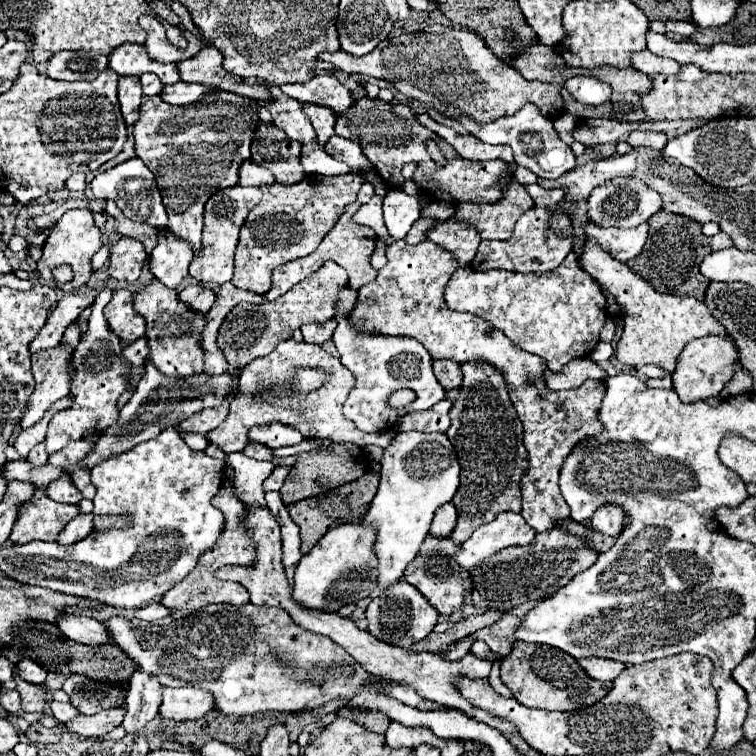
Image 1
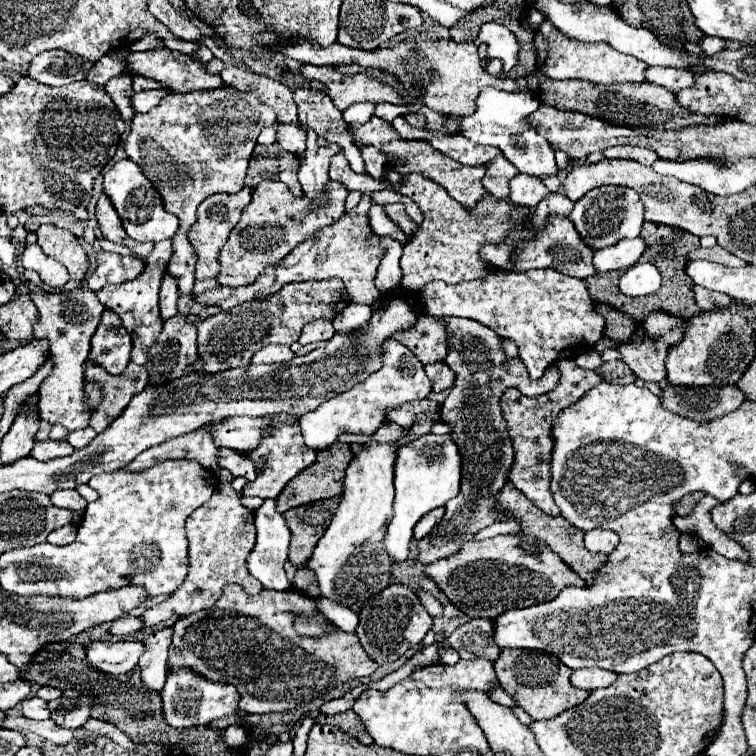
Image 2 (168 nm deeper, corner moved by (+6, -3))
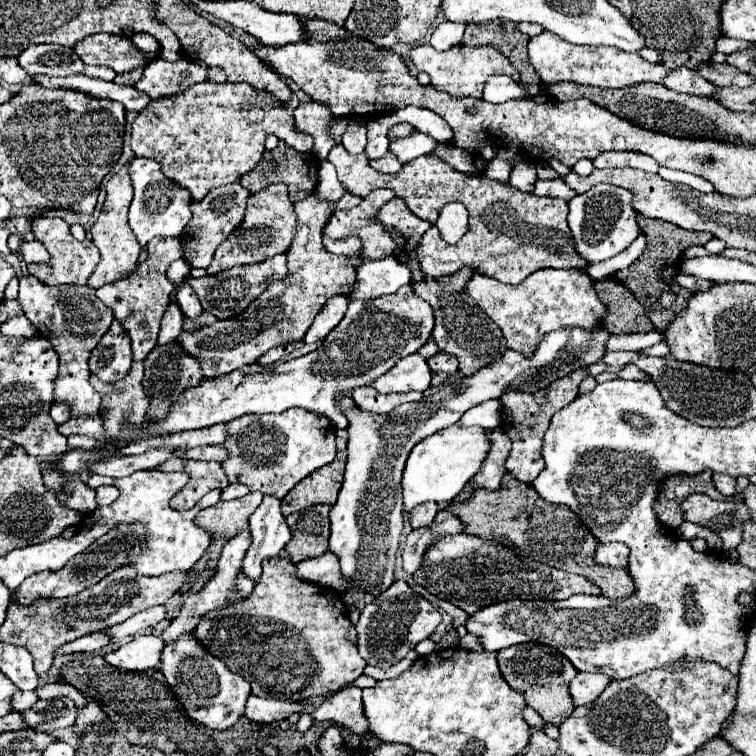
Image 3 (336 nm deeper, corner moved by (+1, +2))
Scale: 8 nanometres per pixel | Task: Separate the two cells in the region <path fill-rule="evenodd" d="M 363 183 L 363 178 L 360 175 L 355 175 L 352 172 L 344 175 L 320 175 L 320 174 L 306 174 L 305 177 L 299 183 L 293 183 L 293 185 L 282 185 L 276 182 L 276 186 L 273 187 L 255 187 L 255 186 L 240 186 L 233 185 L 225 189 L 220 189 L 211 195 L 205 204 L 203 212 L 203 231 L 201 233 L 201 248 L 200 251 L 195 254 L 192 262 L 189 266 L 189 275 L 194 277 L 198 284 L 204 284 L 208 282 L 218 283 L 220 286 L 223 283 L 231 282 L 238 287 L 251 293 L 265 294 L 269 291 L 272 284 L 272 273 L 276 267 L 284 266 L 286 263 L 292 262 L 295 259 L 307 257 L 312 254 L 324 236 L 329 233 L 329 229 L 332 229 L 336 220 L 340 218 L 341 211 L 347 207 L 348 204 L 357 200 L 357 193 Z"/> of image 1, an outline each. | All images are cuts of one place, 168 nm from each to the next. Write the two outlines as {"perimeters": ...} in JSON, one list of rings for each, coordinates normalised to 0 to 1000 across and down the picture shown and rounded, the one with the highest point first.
{"perimeters":[[[[405,230],[396,242],[348,247],[345,266],[333,274],[316,306],[304,373],[332,388],[351,389],[360,376],[365,353],[413,336],[439,303],[451,279],[472,265],[480,242],[476,231]]],[[[317,245],[291,250],[276,261],[269,280],[266,328],[250,352],[250,364],[257,366],[262,376],[282,373],[292,378],[295,374],[304,373],[310,357],[316,306],[328,282],[345,266],[345,261],[348,261],[345,249]]]]}

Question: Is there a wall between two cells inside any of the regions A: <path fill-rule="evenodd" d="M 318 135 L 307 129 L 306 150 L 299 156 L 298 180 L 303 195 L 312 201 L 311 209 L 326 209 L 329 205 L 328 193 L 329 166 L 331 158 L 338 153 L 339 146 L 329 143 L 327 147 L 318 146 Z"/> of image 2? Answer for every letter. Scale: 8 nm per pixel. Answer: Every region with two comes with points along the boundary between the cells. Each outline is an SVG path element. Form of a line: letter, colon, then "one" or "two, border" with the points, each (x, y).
A: one

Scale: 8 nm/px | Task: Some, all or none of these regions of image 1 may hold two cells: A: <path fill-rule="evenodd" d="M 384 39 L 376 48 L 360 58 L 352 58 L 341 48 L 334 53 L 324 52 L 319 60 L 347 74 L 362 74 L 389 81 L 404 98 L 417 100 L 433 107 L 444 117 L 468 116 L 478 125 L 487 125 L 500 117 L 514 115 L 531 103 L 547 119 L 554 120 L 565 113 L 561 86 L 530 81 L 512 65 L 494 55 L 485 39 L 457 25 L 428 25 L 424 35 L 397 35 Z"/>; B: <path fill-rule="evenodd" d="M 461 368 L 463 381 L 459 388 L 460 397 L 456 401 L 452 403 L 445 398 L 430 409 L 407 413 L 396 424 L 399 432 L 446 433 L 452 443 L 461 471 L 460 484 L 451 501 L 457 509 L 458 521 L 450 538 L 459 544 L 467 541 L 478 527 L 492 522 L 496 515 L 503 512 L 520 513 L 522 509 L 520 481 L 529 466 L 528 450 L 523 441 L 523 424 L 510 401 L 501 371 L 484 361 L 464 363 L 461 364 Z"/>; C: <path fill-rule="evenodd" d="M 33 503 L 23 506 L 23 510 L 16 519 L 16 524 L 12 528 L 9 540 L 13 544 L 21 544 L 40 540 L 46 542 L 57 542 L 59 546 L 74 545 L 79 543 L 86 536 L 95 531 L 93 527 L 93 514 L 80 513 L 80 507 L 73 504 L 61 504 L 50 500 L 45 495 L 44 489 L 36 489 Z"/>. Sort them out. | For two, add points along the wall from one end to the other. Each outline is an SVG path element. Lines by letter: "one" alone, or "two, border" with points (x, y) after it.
A: one
B: two, border (453, 403), (448, 412), (450, 424), (446, 432)
C: two, border (80, 513), (63, 528), (55, 539), (56, 541)

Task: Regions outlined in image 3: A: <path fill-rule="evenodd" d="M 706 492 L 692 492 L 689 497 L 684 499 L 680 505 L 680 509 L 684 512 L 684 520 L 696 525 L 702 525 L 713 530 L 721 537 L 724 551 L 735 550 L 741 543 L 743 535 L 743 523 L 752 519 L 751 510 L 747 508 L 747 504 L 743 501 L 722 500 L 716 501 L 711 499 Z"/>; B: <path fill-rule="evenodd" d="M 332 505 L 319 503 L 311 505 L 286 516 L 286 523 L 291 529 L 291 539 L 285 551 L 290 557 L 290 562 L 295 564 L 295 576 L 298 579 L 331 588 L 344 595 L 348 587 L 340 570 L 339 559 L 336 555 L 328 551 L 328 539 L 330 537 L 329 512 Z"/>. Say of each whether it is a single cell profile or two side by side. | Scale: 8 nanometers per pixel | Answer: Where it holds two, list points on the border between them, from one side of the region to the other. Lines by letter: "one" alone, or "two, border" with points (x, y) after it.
A: one
B: two, border (327, 551), (318, 556), (303, 559), (295, 564)

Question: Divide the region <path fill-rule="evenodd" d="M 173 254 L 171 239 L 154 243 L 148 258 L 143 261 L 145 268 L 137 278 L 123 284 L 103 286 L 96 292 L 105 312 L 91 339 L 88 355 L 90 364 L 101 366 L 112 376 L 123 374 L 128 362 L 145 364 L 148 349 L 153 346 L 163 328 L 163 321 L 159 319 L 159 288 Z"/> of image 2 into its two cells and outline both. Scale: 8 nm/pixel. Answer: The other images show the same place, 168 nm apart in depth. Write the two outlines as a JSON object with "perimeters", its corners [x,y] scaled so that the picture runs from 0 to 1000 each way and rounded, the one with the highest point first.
{"perimeters":[[[[226,316],[204,321],[196,341],[189,345],[192,354],[181,368],[163,376],[136,378],[134,384],[127,386],[131,399],[138,403],[139,409],[148,410],[159,419],[163,435],[167,435],[168,442],[172,442],[175,452],[172,478],[177,481],[192,481],[196,462],[202,458],[204,451],[209,448],[212,438],[214,438],[216,425],[210,422],[210,381],[229,336],[230,328]]],[[[139,409],[127,440],[120,448],[116,479],[134,484],[140,493],[163,495],[172,478],[175,452],[172,442],[163,435],[159,419]]]]}

